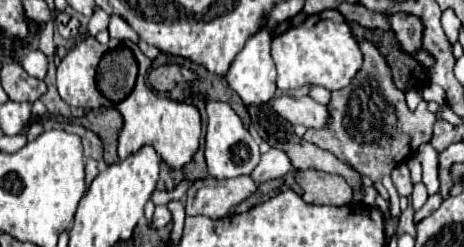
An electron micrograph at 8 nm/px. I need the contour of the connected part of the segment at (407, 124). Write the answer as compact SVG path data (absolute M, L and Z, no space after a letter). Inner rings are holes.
M367 40L361 42L361 52L365 56L365 62L363 68L357 72L357 78L353 78L353 82L345 90L333 92L333 98L329 102L333 122L325 130L309 128L303 138L335 154L341 162L367 176L377 192L389 202L389 194L383 188L381 178L397 164L405 162L405 158L411 158L423 142L429 142L437 116L427 110L425 100L417 106L415 112L407 108L405 94L395 88L391 80L391 70L377 52L375 44Z

